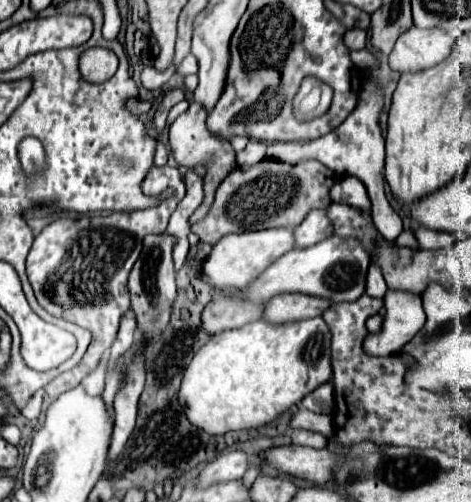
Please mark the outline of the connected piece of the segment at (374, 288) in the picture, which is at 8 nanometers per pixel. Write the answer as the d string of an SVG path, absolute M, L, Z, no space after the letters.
M377 263L369 265L369 273L367 273L367 293L371 297L383 297L387 291L387 285L385 285L385 279L381 275L381 269Z

